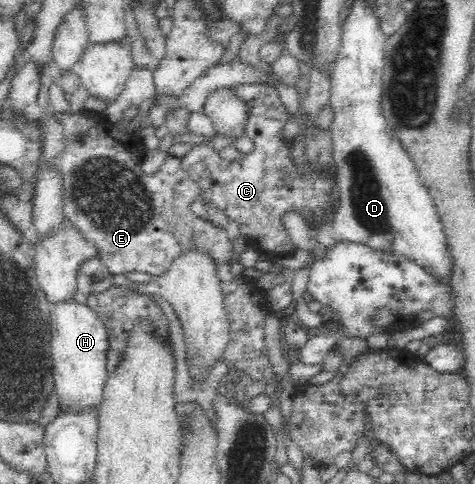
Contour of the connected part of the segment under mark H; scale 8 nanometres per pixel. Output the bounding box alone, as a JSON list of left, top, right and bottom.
[50,297,110,408]

